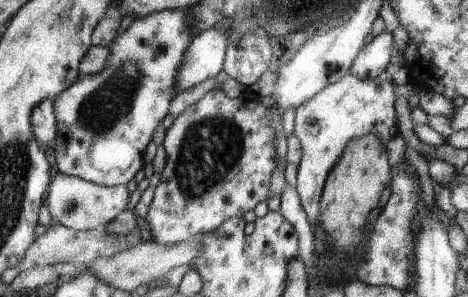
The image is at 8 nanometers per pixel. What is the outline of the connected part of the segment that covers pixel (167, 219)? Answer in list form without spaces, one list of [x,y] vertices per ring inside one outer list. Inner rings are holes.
[[[213,88],[207,92],[201,99],[191,106],[187,107],[184,113],[174,119],[173,124],[166,129],[165,138],[162,146],[166,151],[166,162],[164,168],[160,171],[160,182],[155,187],[153,200],[149,206],[147,217],[145,220],[149,223],[147,231],[152,233],[153,241],[160,244],[178,244],[187,241],[189,238],[197,234],[208,234],[215,231],[223,225],[225,220],[229,218],[238,218],[242,220],[243,215],[253,212],[257,203],[268,199],[270,179],[277,164],[276,142],[275,138],[278,133],[270,126],[267,119],[268,107],[260,101],[253,99],[243,99],[240,95],[237,98],[229,98],[221,89]]]

